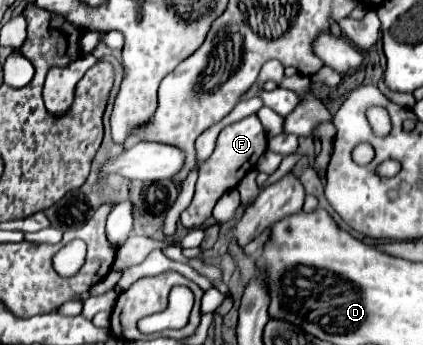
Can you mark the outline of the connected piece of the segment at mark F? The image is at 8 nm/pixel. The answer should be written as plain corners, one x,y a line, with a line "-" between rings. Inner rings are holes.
249,115
241,121
225,127
217,137
217,145
215,145
215,151
211,153
211,157
199,165
199,179
195,185
195,195
193,195
191,205
181,213
181,223
187,229
201,227
211,217
211,211
213,211
215,203
219,201
219,197
223,193
227,193
231,187
237,187
237,183
245,177
245,173
255,169
255,163
259,161
259,157
265,151
267,151
267,135
265,135
257,115

